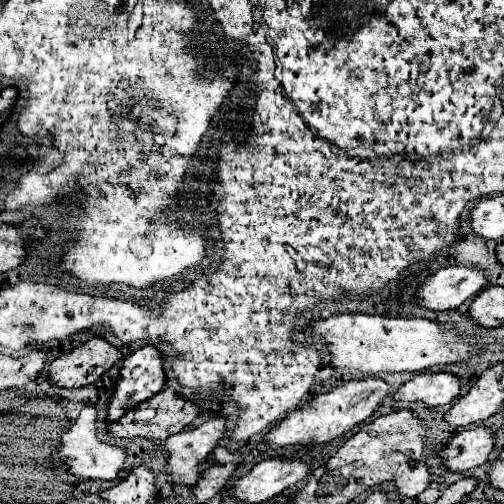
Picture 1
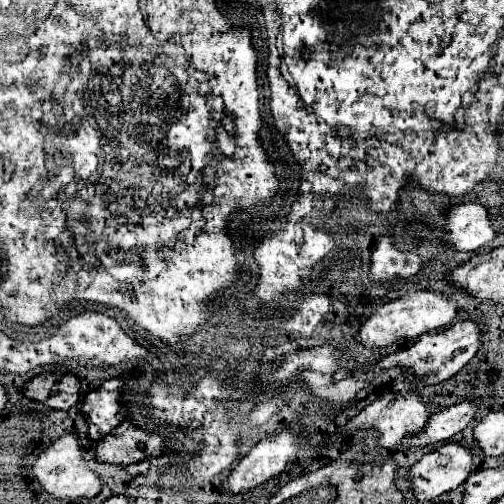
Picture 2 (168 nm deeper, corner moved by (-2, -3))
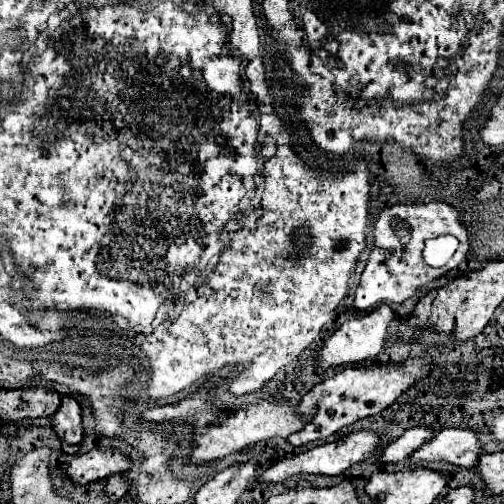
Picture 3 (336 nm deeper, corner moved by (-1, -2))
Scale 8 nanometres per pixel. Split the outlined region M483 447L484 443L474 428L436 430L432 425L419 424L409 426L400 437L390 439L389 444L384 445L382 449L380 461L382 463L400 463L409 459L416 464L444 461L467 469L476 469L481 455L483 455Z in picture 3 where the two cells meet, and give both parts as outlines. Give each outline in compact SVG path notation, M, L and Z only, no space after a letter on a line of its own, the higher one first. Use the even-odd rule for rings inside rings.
M432 425L409 426L400 437L390 439L389 444L384 445L380 461L382 463L400 463L406 461L406 459L411 460L414 451L423 447L424 443L430 442L436 432L436 428Z
M444 428L437 430L430 442L424 443L411 456L413 463L450 462L467 469L480 463L484 443L474 428Z

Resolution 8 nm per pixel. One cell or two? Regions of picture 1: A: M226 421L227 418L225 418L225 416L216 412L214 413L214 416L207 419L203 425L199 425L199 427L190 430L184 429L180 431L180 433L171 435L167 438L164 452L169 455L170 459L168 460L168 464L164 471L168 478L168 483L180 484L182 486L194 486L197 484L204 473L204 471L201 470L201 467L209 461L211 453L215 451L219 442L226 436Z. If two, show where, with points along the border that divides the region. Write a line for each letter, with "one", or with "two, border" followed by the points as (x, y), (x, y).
A: one

